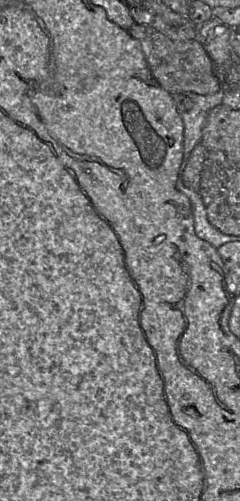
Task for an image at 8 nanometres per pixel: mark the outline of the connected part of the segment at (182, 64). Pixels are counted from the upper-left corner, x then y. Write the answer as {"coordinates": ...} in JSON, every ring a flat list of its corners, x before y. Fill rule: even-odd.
{"coordinates":[[136,23,127,32,140,42,152,75,170,94,194,92,210,95,219,91,220,82,213,72,213,62,199,39,173,41,152,27]]}

